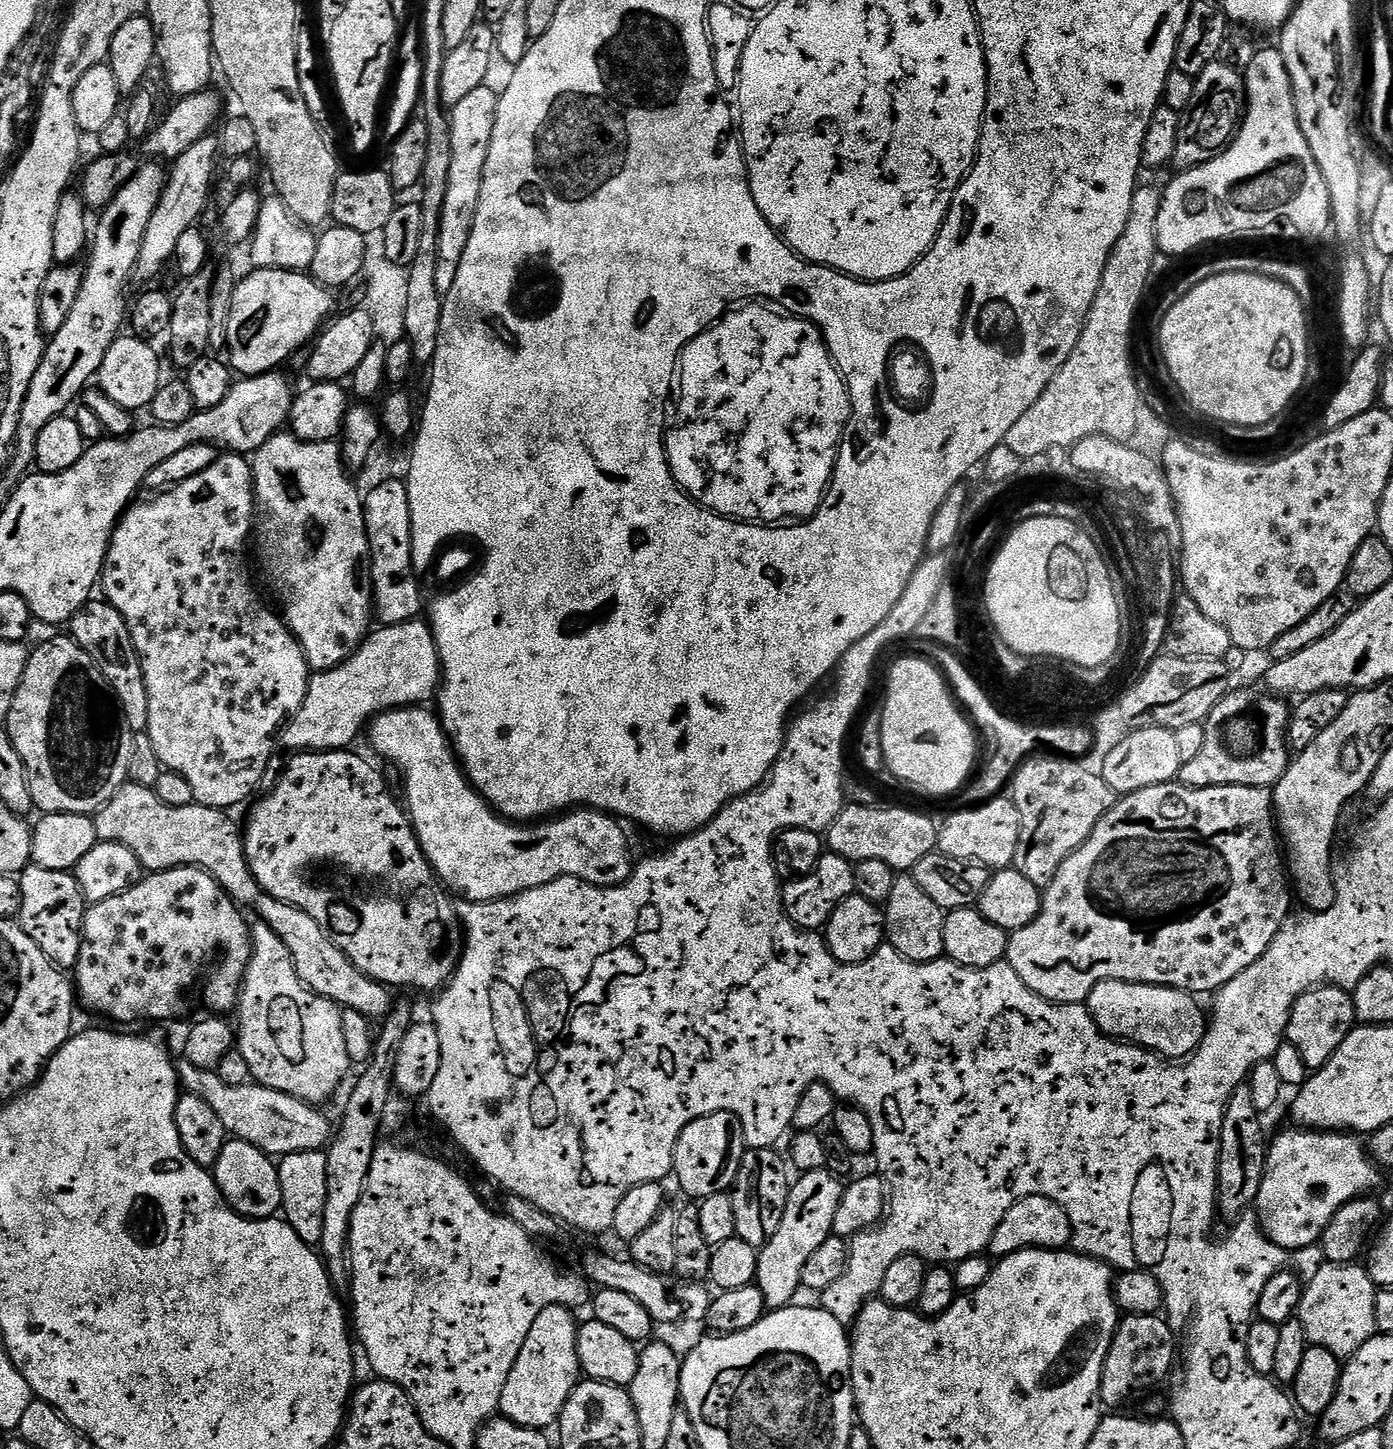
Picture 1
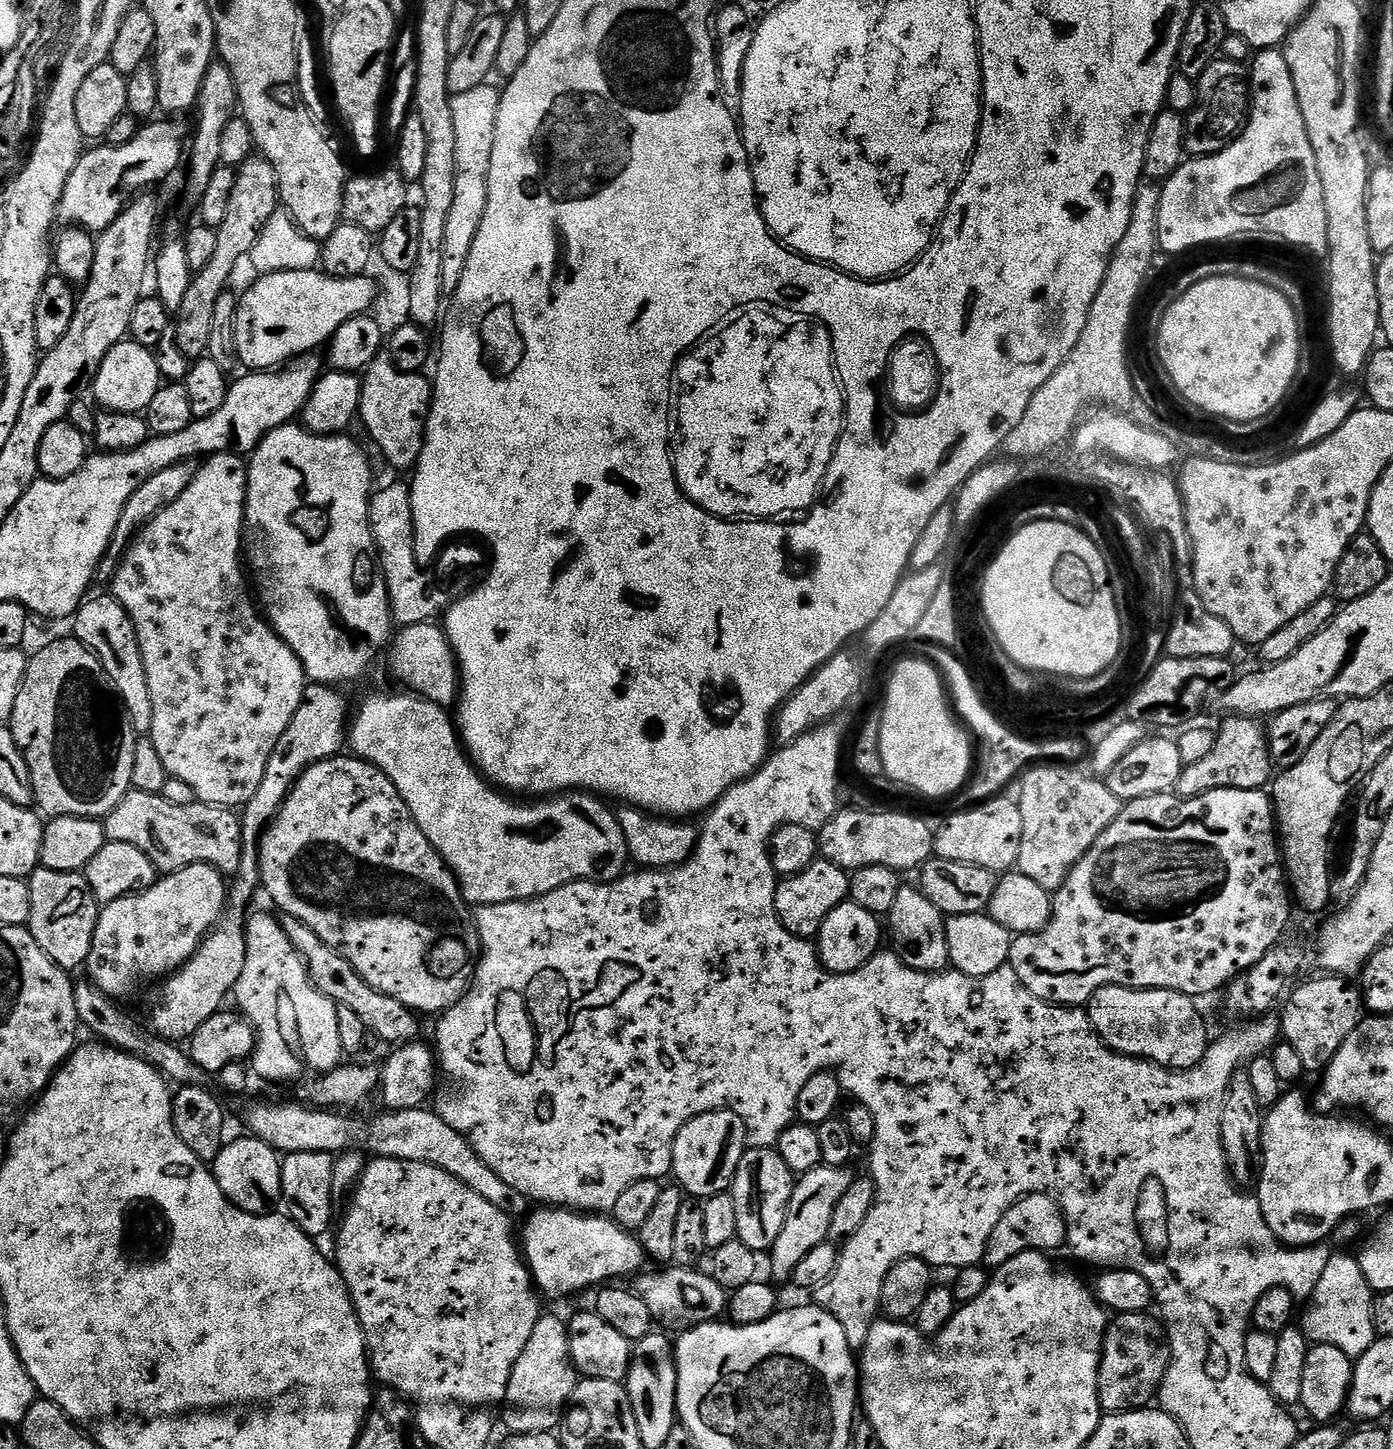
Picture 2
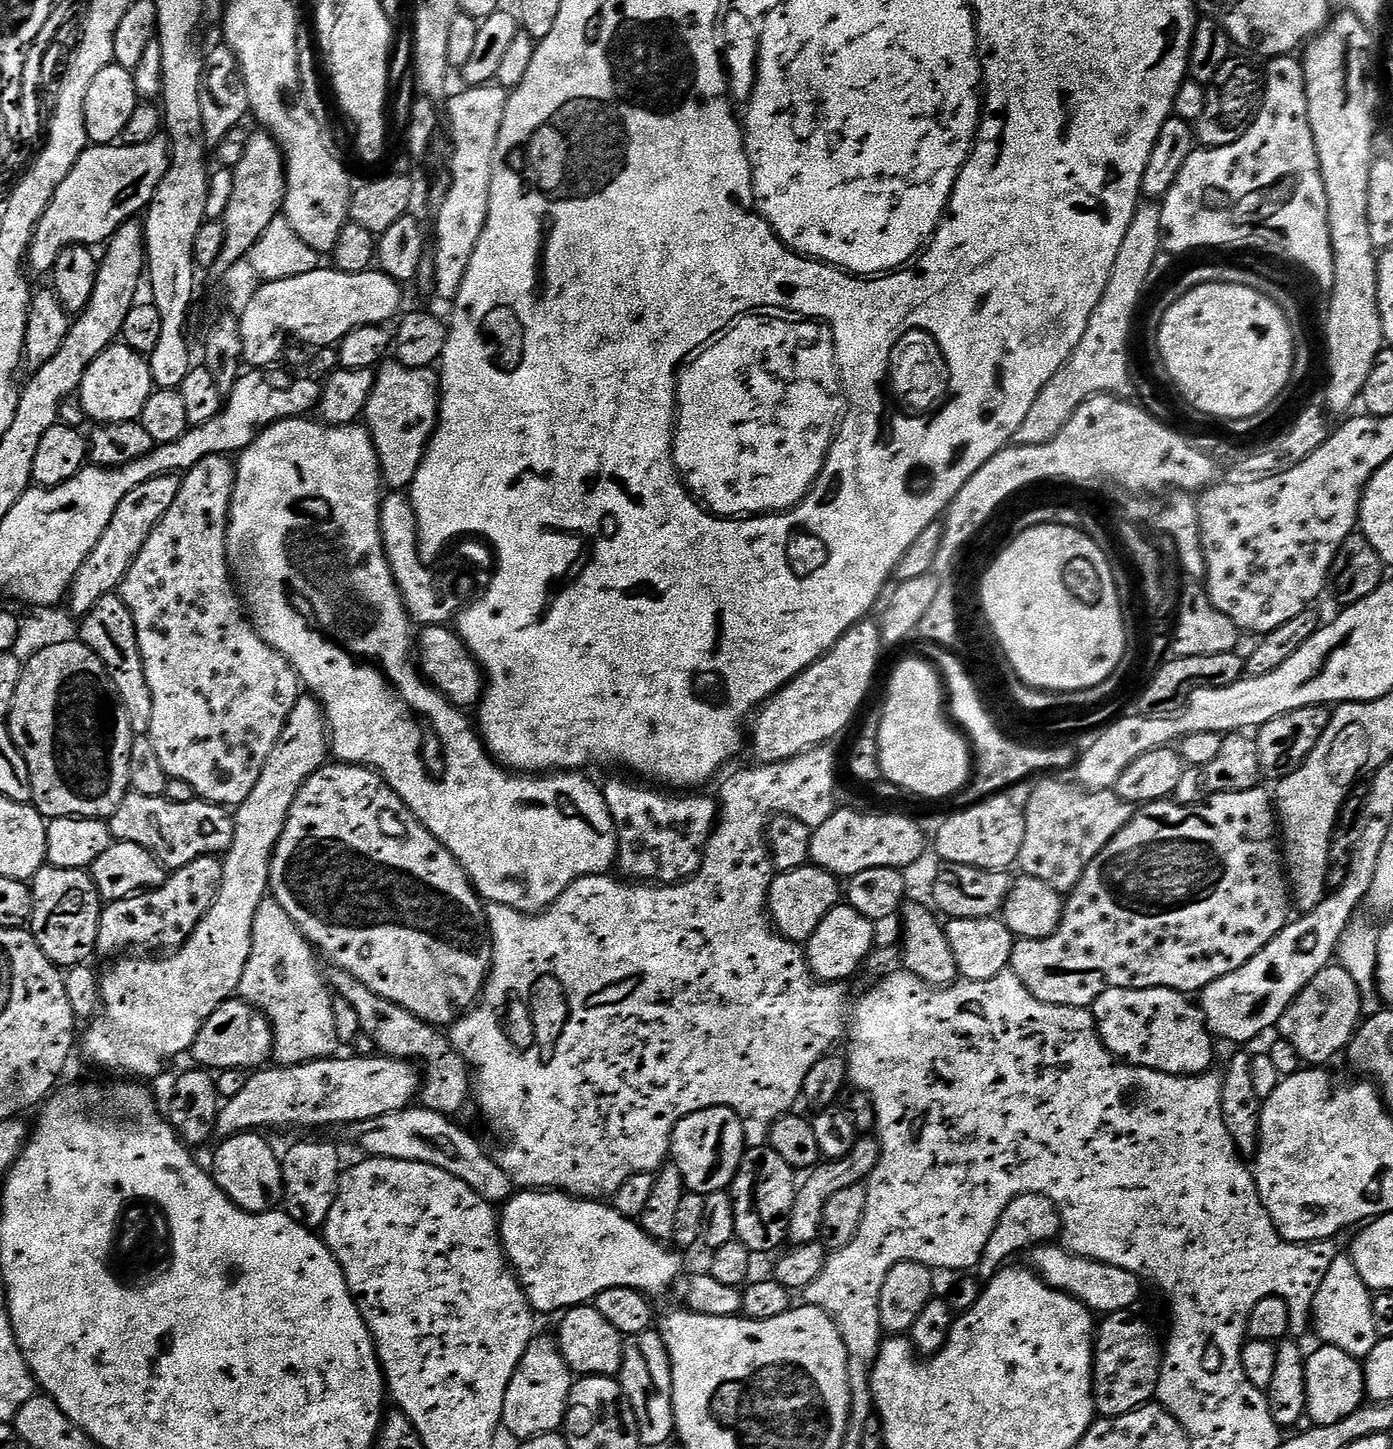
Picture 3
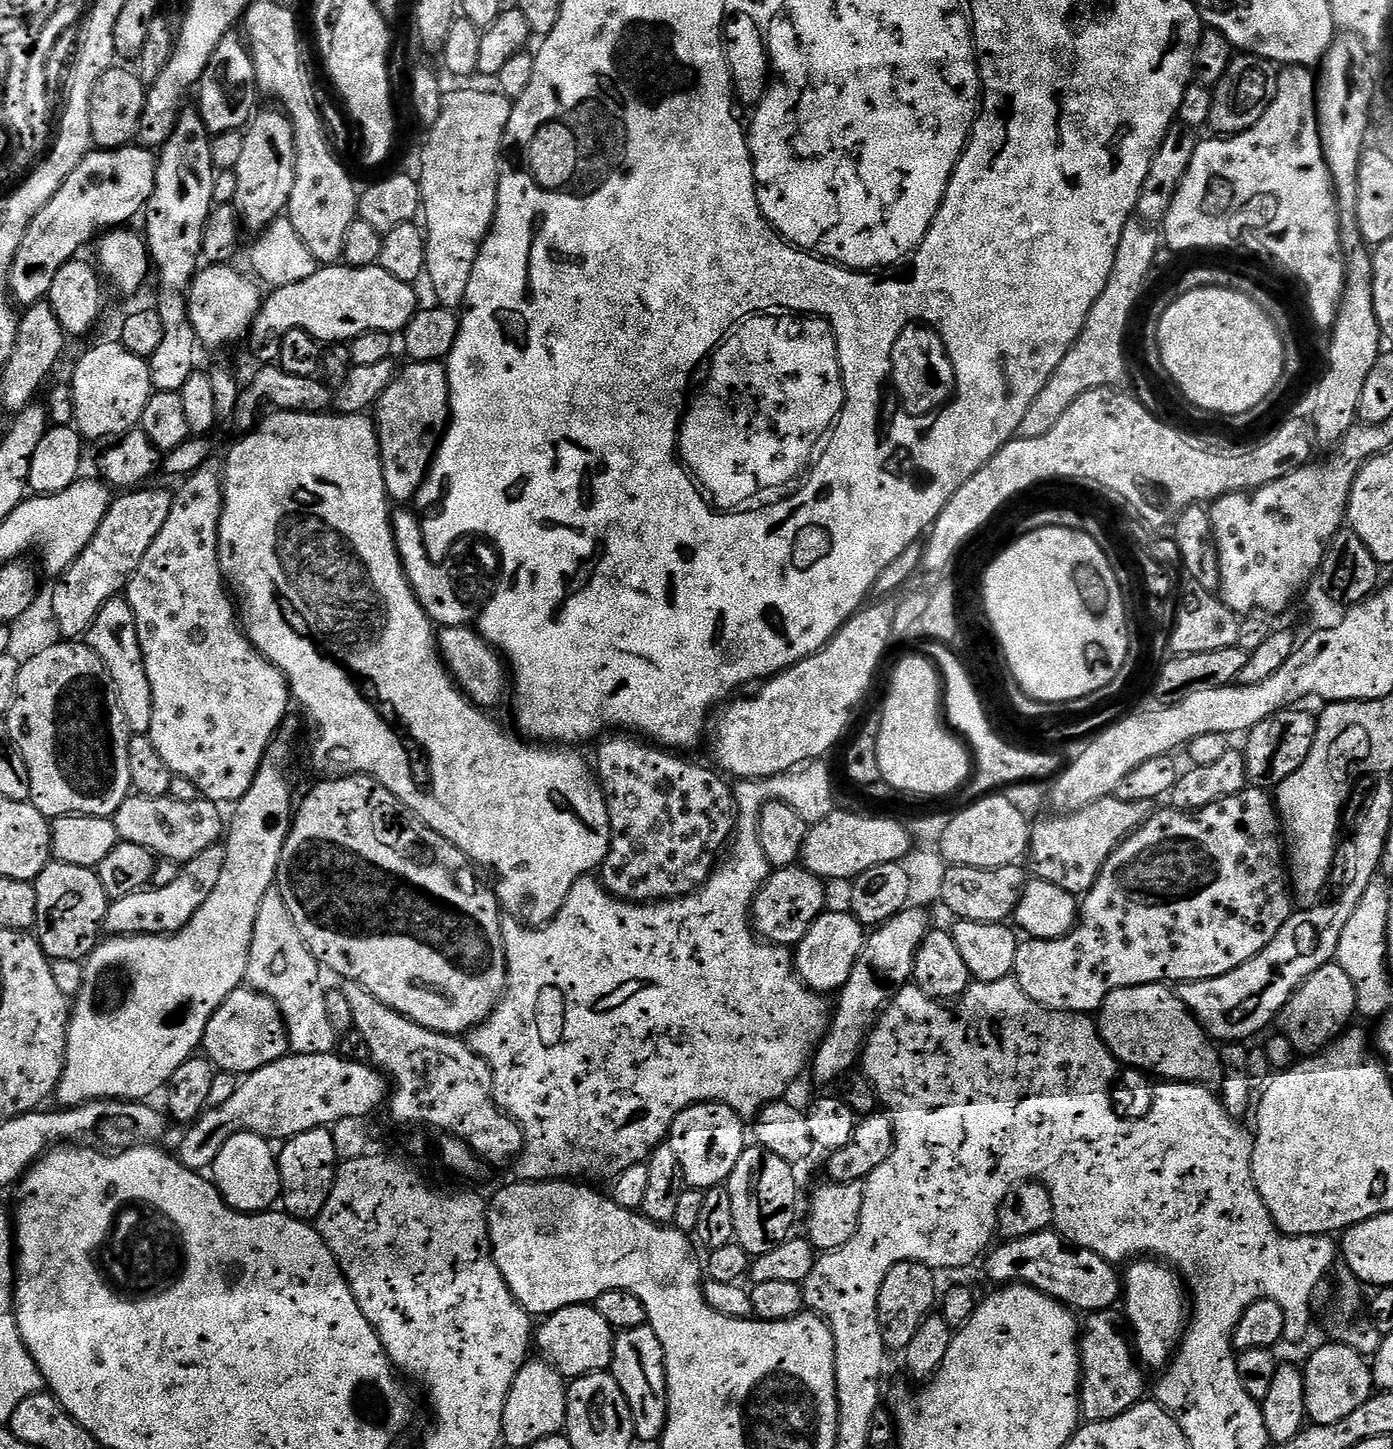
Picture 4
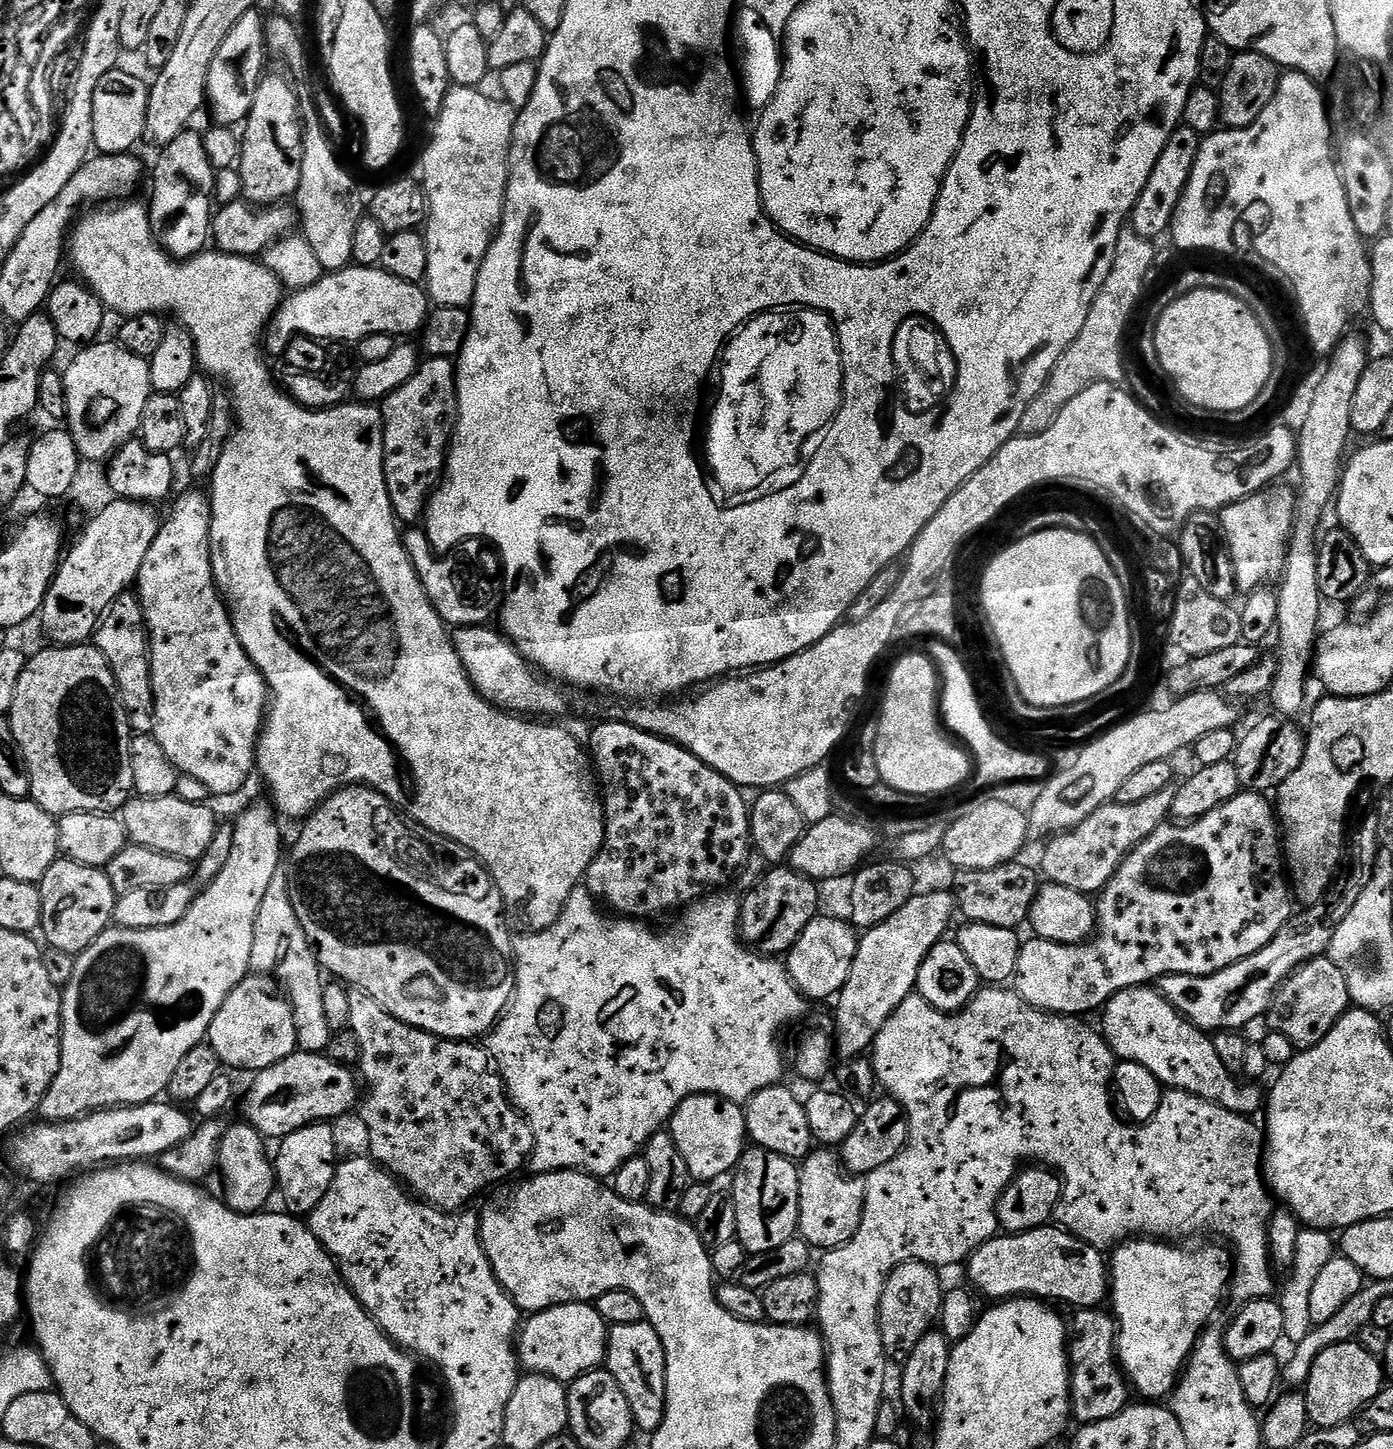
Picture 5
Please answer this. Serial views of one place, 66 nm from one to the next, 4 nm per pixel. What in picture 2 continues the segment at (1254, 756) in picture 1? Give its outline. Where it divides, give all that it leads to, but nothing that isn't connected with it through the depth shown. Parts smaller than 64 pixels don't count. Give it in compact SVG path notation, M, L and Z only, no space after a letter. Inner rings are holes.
M1232 714L1224 719L1228 720L1222 721L1220 728L1218 727L1214 750L1210 750L1210 754L1206 754L1202 762L1184 765L1175 787L1179 795L1185 798L1201 796L1203 792L1219 788L1263 789L1273 779L1274 765L1268 749L1268 734L1265 725L1251 716Z

